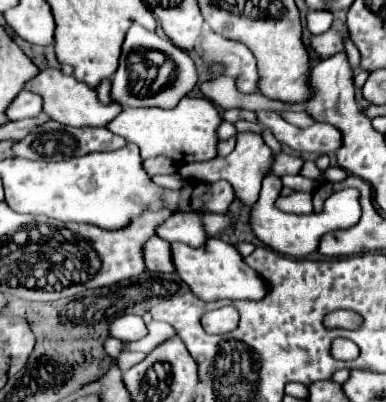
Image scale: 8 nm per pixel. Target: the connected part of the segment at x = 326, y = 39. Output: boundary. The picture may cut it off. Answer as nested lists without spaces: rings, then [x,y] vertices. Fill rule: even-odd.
[[[335,19],[329,31],[315,35],[311,39],[311,47],[317,55],[317,59],[327,59],[329,55],[343,51],[343,37],[347,37],[347,35],[349,35],[349,31],[347,31],[345,23],[341,19]]]

